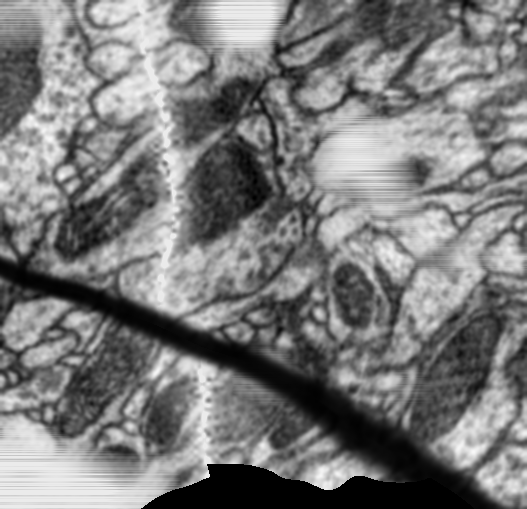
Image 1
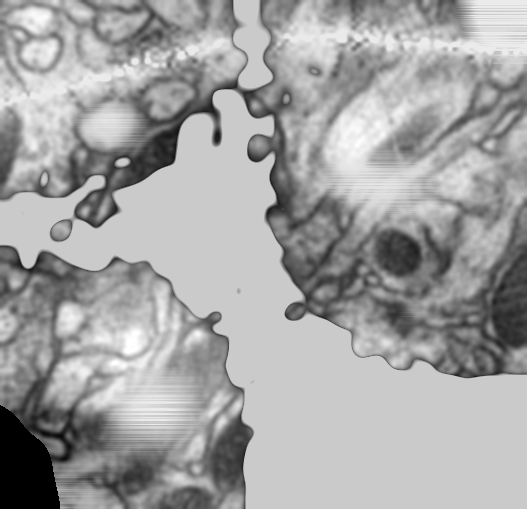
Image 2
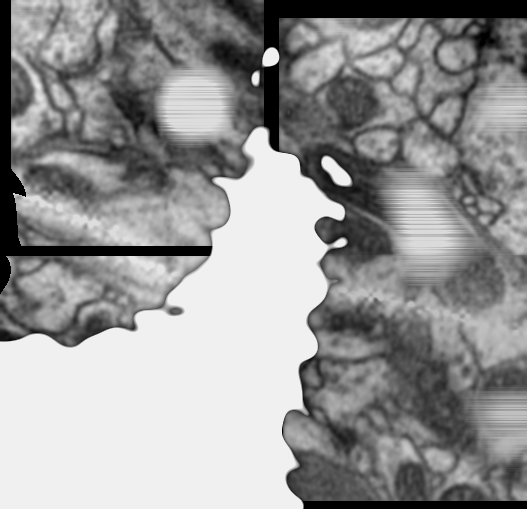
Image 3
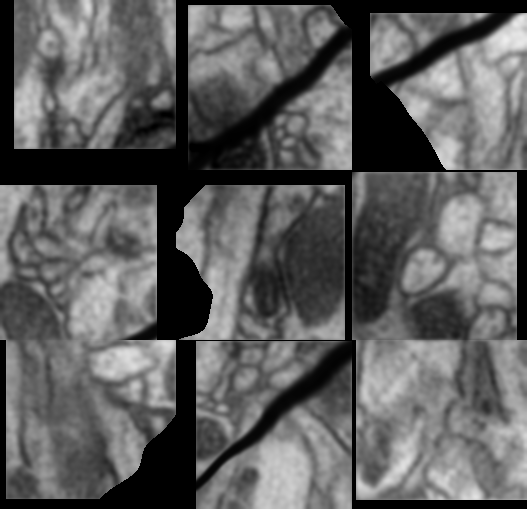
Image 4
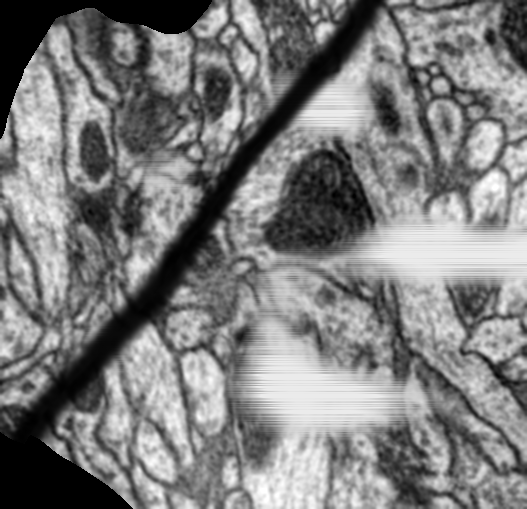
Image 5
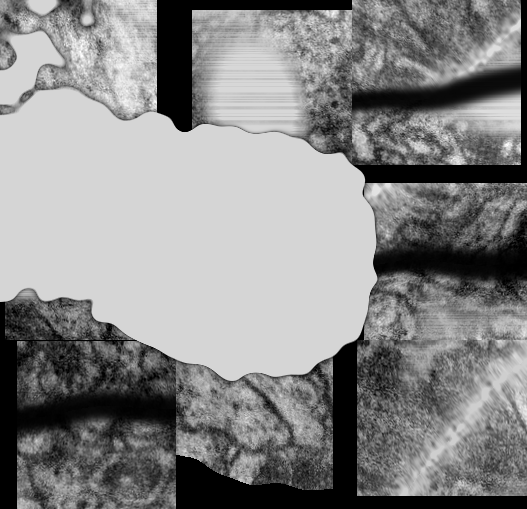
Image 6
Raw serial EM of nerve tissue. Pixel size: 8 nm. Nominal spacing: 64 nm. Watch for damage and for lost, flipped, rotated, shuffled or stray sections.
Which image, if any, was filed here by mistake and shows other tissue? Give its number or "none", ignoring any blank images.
6

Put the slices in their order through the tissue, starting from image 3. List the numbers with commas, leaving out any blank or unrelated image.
3, 4, 2, 1, 5

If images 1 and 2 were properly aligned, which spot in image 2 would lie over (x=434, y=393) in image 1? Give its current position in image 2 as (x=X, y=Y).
(x=507, y=311)

